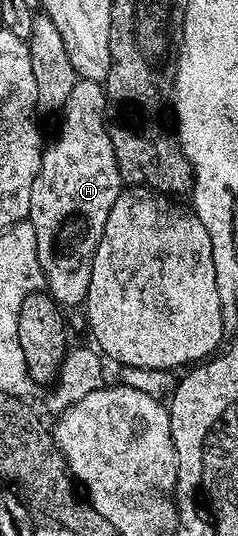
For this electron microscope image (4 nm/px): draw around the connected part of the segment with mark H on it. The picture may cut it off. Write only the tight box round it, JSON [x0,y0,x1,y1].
[29,79,125,309]

